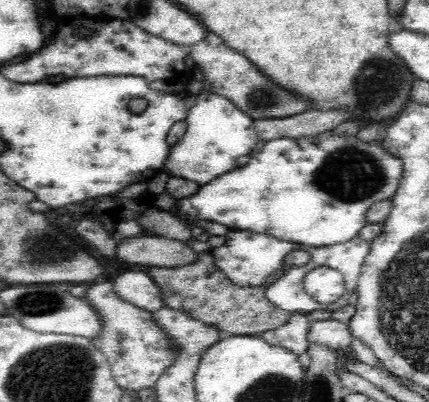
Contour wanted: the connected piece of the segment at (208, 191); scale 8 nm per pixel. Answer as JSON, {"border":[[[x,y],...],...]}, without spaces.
{"border":[[[325,130],[314,136],[273,138],[271,141],[265,142],[263,149],[261,149],[257,155],[253,155],[245,167],[241,167],[241,169],[234,168],[232,171],[220,176],[217,180],[210,181],[208,185],[201,186],[198,193],[191,195],[191,198],[187,197],[186,199],[179,200],[178,207],[176,207],[175,211],[171,211],[171,213],[191,229],[197,227],[197,225],[192,222],[187,223],[187,221],[207,220],[227,226],[228,230],[267,234],[280,241],[293,242],[294,244],[307,244],[311,247],[329,247],[329,245],[349,242],[355,237],[358,237],[358,234],[368,225],[365,211],[367,211],[371,205],[379,201],[384,201],[385,199],[392,199],[396,195],[398,186],[400,185],[402,170],[403,162],[401,162],[401,159],[394,157],[393,153],[387,152],[384,145],[381,145],[379,141],[375,141],[375,143],[365,143],[365,141],[359,141],[357,137],[337,137],[335,133],[331,133],[331,130]]]}

